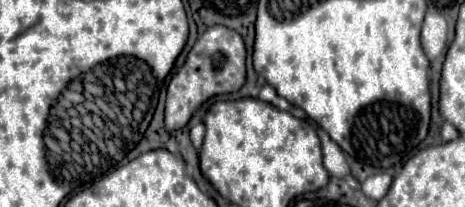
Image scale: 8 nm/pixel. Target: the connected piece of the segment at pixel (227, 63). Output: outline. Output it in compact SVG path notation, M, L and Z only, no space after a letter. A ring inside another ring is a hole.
M224 25L210 27L192 47L180 71L168 83L166 97L166 129L176 131L186 127L192 115L214 95L230 95L246 83L246 45L234 29ZM216 79L216 85L214 85Z

